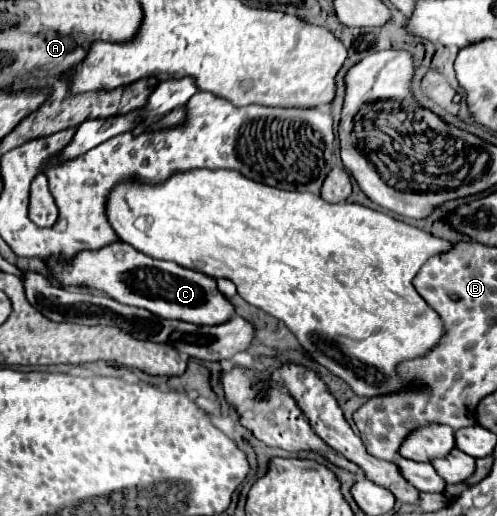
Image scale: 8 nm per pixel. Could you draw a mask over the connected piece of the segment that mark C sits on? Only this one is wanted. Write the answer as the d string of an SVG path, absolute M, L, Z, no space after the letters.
M121 241L97 251L83 251L75 255L69 265L53 263L53 275L65 285L87 285L93 291L107 293L119 303L153 311L163 319L185 319L199 325L219 325L235 315L235 305L217 289L213 277L185 269L177 263L151 259Z

